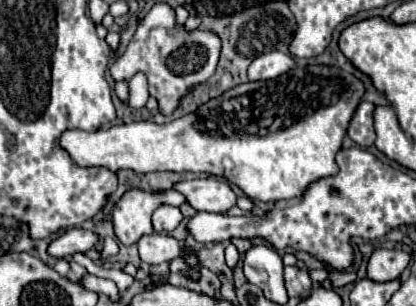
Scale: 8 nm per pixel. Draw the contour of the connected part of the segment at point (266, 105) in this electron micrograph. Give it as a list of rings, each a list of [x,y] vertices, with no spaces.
[[[310,64],[310,66],[296,66],[292,68],[290,72],[274,78],[274,80],[258,80],[258,82],[246,82],[246,84],[240,84],[228,92],[224,92],[222,96],[218,98],[212,98],[208,100],[206,104],[202,104],[196,112],[192,114],[186,114],[186,116],[180,116],[172,122],[166,122],[166,124],[156,124],[152,120],[142,120],[142,122],[132,122],[132,124],[116,124],[116,126],[110,126],[110,128],[102,128],[98,132],[84,132],[84,130],[68,130],[68,134],[64,134],[64,138],[60,138],[60,144],[64,146],[64,150],[68,150],[70,158],[78,164],[78,166],[108,166],[108,170],[122,170],[122,168],[128,168],[128,170],[134,170],[138,174],[146,174],[146,172],[194,172],[194,174],[214,174],[214,176],[220,176],[220,178],[226,178],[230,184],[236,184],[250,200],[254,202],[276,202],[276,200],[288,200],[288,198],[294,198],[294,196],[300,196],[304,194],[304,190],[318,178],[326,178],[326,176],[334,176],[338,172],[338,164],[336,164],[336,154],[338,150],[342,148],[342,140],[346,136],[346,130],[348,130],[348,124],[358,108],[358,104],[362,102],[362,96],[364,96],[364,82],[360,78],[356,78],[354,74],[350,72],[344,72],[342,68],[336,68],[336,66],[322,66],[322,64]]]

